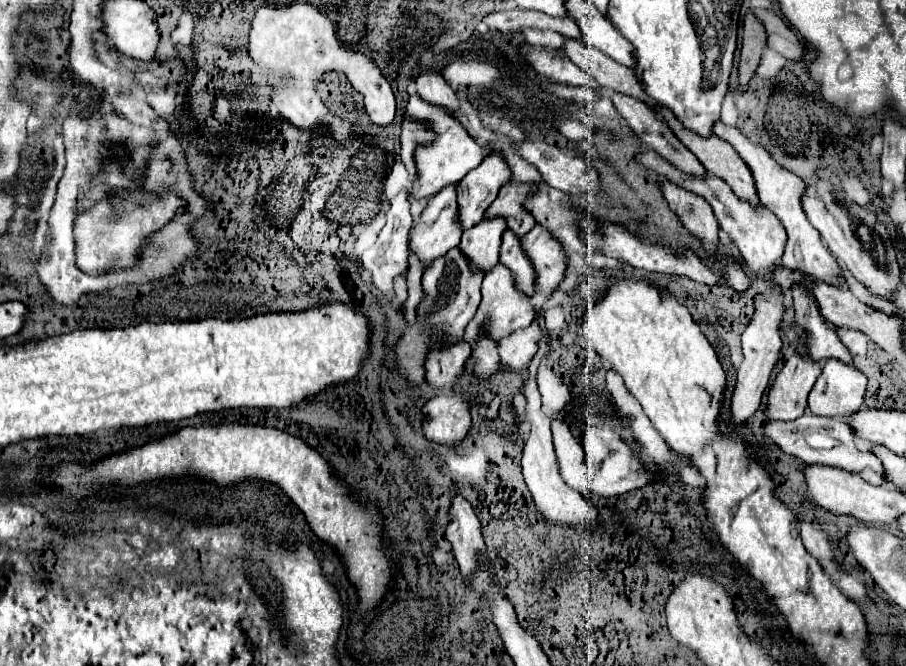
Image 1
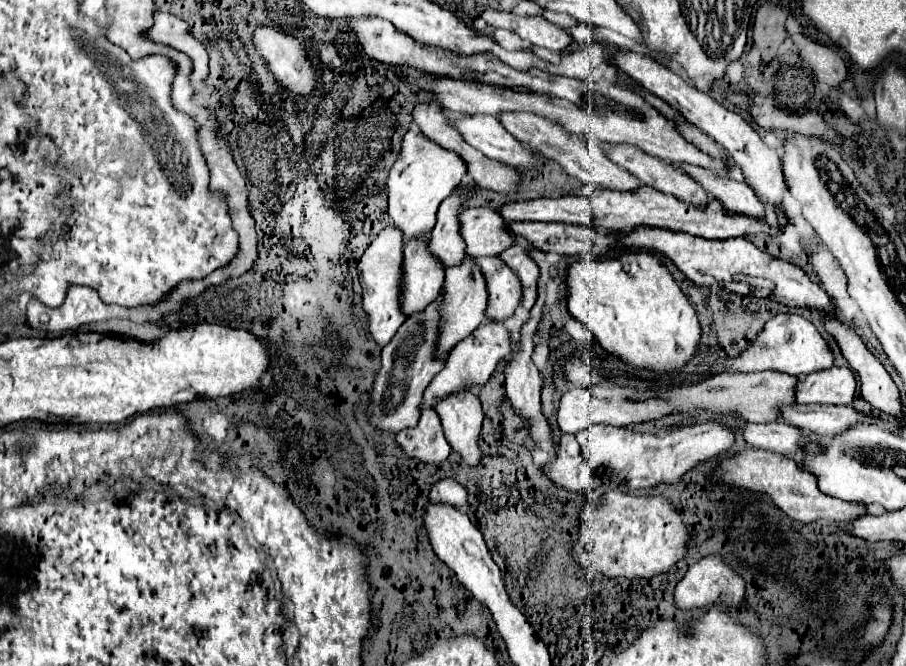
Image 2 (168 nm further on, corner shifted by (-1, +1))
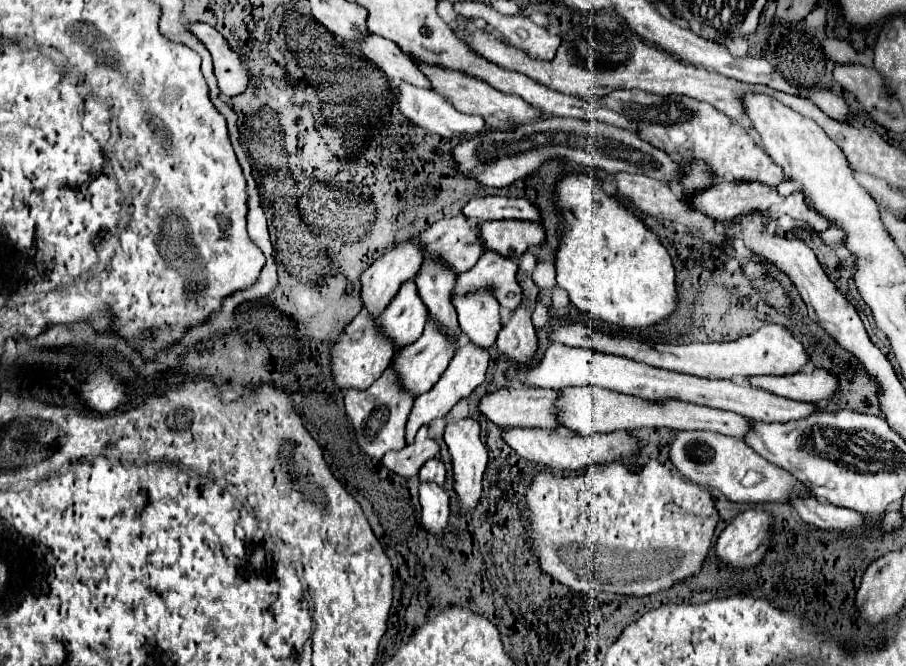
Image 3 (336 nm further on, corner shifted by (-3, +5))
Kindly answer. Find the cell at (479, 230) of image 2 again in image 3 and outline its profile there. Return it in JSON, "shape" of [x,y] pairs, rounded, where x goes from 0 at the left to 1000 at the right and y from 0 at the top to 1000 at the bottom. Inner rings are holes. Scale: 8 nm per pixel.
{"shape":[[[511,321],[504,324],[504,327],[493,327],[493,330],[480,333],[469,348],[465,348],[462,357],[469,366],[469,381],[485,381],[504,408],[518,405],[531,387],[531,381],[535,378],[531,372],[531,354],[529,354],[529,345],[526,345],[526,333],[511,324]]]}

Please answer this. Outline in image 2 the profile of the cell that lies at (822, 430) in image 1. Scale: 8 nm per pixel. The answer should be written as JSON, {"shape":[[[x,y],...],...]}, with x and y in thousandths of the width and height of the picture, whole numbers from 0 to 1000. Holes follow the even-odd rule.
{"shape":[[[844,634],[844,637],[822,637],[820,658],[831,673],[851,676],[864,685],[875,685],[882,673],[880,664],[884,658],[884,646],[871,640],[866,634]]]}

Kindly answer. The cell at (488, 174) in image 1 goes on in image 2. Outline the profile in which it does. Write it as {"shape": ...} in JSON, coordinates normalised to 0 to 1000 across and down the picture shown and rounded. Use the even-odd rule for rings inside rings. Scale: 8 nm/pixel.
{"shape":[[[496,294],[482,318],[482,336],[476,348],[471,375],[487,393],[493,405],[498,399],[507,399],[513,384],[513,363],[507,345],[507,312],[511,306],[509,294]]]}

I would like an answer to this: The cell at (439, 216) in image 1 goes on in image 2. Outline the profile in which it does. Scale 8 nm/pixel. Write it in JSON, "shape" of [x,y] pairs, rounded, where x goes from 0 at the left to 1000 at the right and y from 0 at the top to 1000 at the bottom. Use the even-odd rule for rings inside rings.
{"shape":[[[474,351],[449,363],[445,375],[445,417],[443,417],[443,465],[447,477],[467,468],[482,444],[489,429],[491,405],[471,378]]]}

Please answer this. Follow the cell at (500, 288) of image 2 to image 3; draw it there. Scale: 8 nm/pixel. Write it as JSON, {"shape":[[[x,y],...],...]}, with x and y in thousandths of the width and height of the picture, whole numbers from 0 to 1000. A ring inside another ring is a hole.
{"shape":[[[526,435],[520,441],[509,441],[500,447],[500,456],[507,471],[507,489],[526,520],[540,523],[551,495],[553,483],[553,459],[544,441],[544,435]]]}

